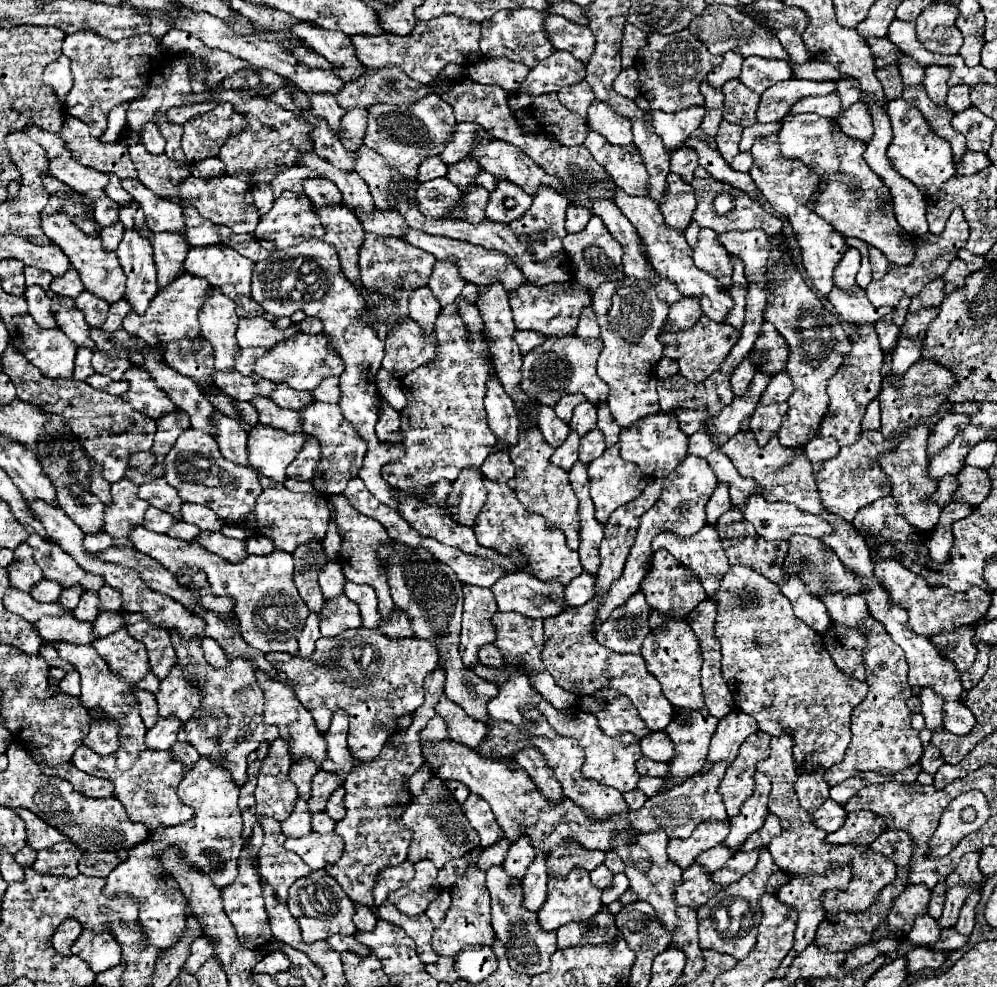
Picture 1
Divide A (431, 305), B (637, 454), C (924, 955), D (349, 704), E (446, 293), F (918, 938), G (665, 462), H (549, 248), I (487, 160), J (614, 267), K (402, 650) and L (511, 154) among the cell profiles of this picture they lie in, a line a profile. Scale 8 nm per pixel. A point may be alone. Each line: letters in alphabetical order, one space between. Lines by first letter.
A
B G
C
D K
E
F
H
I L
J

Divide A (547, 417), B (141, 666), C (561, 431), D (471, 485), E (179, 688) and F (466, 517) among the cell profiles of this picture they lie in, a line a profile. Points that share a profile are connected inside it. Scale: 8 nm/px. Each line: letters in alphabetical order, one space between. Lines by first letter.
A C
B
D F
E

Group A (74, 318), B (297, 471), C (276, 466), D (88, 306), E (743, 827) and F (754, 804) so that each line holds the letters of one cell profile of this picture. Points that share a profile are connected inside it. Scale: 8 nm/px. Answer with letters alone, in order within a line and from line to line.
A
B
C
D
E F

